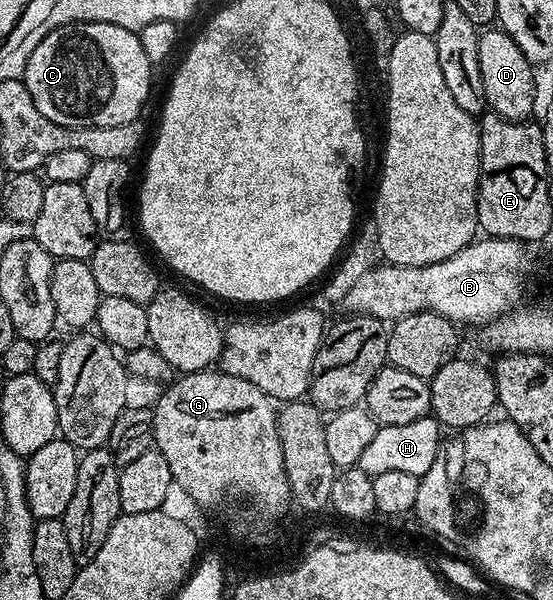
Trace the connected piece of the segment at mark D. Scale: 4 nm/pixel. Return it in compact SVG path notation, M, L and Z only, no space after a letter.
M493 29L480 35L477 57L485 104L504 119L527 120L536 107L536 75L533 63L526 61L526 53L505 31Z

